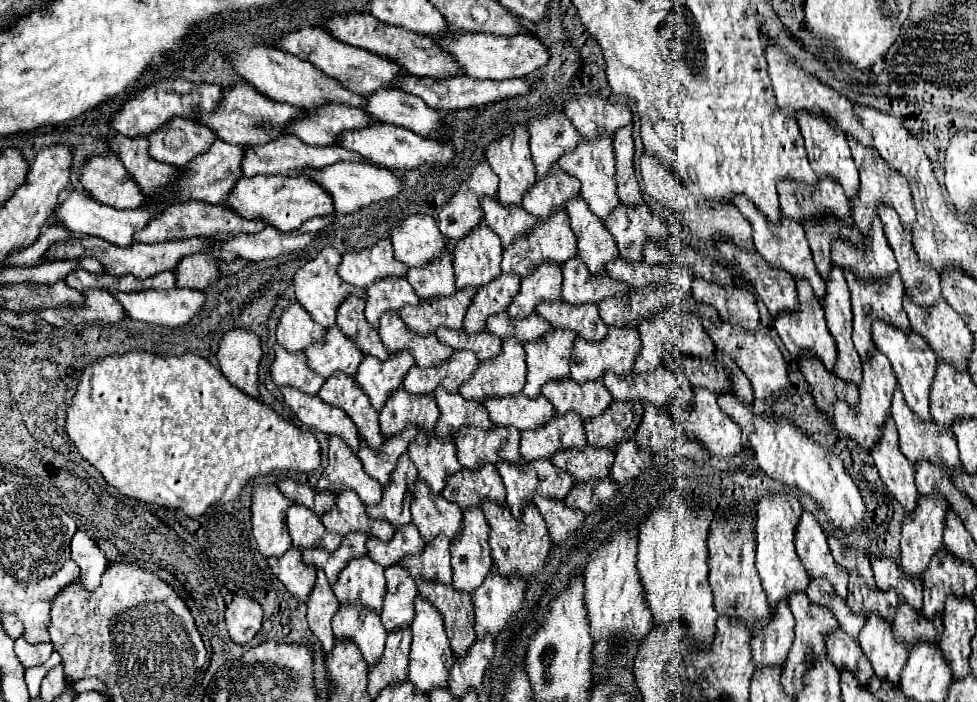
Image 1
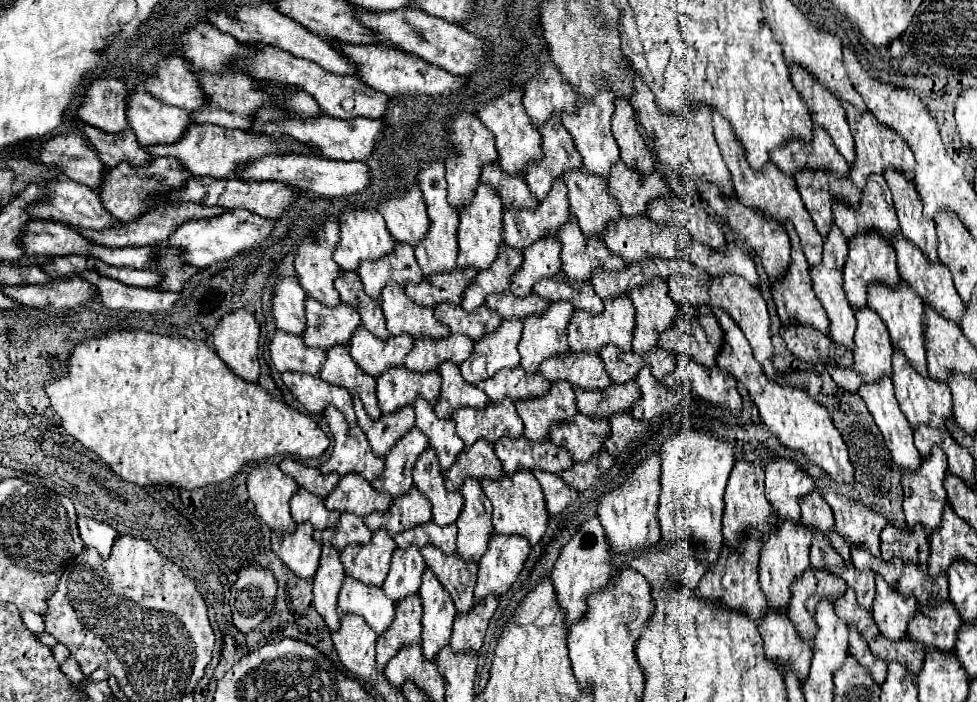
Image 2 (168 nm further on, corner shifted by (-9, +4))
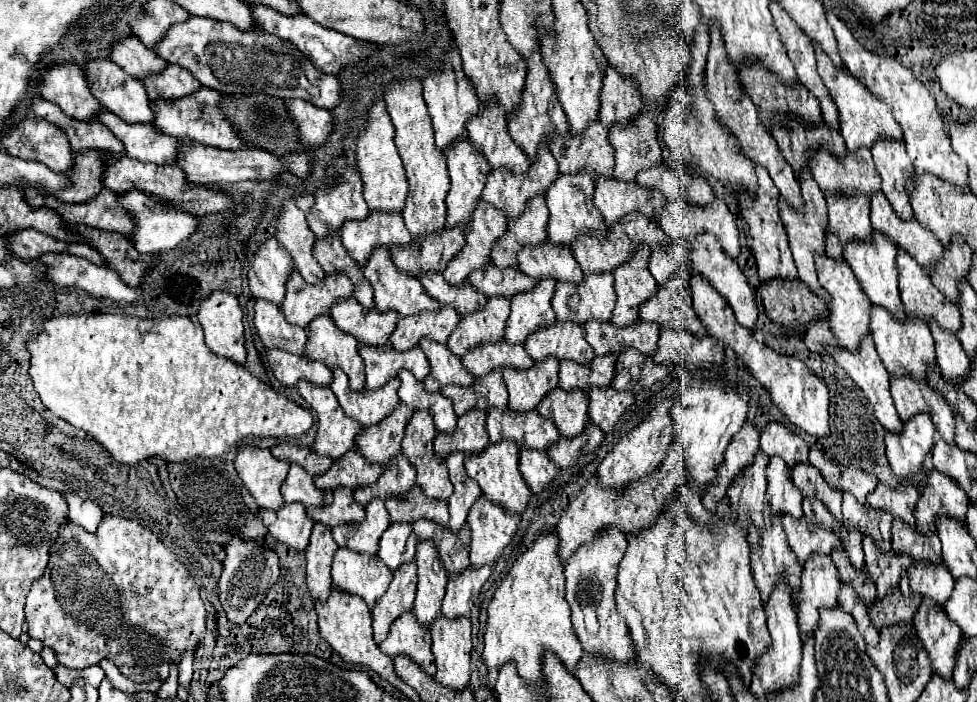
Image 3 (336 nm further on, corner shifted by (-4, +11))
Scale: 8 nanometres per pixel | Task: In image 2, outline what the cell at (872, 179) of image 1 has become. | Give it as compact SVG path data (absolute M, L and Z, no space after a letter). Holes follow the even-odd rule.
M841 101L845 113L847 113L847 123L851 127L851 135L855 139L855 161L851 165L851 179L853 183L863 189L865 187L865 179L871 173L883 173L887 167L895 167L899 171L903 171L909 179L913 179L913 169L915 169L915 159L913 159L913 151L909 149L909 145L887 125L879 123L877 117L871 111L859 111L855 105Z

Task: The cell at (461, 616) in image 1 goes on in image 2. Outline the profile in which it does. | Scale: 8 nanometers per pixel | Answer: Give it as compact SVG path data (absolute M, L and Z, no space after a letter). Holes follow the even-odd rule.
M427 545L421 549L427 567L437 575L439 583L449 591L455 607L459 613L467 613L475 599L473 599L473 587L475 587L475 573L477 563L467 561L457 551L453 555L447 555L439 551L433 545Z

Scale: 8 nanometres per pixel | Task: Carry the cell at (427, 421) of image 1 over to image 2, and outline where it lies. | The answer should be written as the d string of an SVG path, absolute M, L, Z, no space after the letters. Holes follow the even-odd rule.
M403 365L393 367L377 377L377 399L383 413L393 413L399 407L413 405L417 397L437 403L441 375L437 371L409 371Z

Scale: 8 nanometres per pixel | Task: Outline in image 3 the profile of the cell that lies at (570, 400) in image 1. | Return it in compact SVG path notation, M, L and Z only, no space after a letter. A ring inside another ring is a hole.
M556 322L548 328L536 330L534 336L528 336L524 348L534 360L546 360L548 356L554 356L558 360L572 360L576 364L590 364L596 356L578 324Z

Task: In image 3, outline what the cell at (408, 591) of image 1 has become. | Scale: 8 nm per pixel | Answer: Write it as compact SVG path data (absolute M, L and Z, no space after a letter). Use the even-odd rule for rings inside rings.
M390 524L380 538L378 558L382 560L382 564L386 564L386 568L396 572L402 564L414 562L416 544L418 538L414 536L410 524Z

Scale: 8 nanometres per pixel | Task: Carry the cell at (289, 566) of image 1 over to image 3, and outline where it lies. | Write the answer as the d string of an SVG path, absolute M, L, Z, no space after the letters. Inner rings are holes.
M284 504L280 512L260 510L260 516L270 532L270 536L288 548L304 552L308 546L308 538L314 522L308 518L306 508L302 504Z

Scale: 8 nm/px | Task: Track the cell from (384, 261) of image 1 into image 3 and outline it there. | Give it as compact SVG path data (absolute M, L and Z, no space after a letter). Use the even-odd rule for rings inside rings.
M338 158L334 162L334 166L340 172L340 182L330 188L316 190L316 194L314 194L316 202L306 216L310 230L316 234L316 238L328 238L332 232L340 232L342 224L346 220L366 220L366 216L370 216L370 208L368 208L366 200L362 198L362 180L356 174L356 170L352 170L344 158Z

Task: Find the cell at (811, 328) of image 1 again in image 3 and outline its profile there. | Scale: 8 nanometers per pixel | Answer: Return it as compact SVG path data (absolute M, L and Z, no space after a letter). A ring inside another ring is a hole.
M762 166L756 168L756 174L758 174L758 196L756 198L750 198L750 196L742 194L740 196L740 210L742 210L744 220L750 226L750 230L748 230L752 234L750 248L754 252L754 258L756 258L756 264L758 264L760 280L762 282L774 280L774 278L798 280L796 264L792 260L792 252L790 252L790 246L788 246L788 236L786 236L784 224L782 224L782 218L780 218L780 208L778 208L778 198L780 196L778 196L778 188L774 188L774 182L770 180L768 172Z

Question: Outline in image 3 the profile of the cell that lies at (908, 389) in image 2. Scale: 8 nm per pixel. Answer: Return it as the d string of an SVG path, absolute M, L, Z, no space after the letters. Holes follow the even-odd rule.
M874 306L872 308L872 320L870 320L872 338L878 350L878 356L882 358L886 370L892 376L910 376L918 380L920 384L926 384L928 368L936 364L936 352L934 352L934 340L930 334L930 328L922 324L922 320L906 320L898 322L888 310Z

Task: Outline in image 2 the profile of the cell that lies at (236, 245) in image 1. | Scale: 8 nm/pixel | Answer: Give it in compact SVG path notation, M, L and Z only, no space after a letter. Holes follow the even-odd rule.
M235 209L235 211L227 211L225 215L211 217L211 219L185 221L171 233L167 243L169 243L169 247L175 247L181 251L181 259L185 263L203 269L211 263L231 259L239 251L243 251L243 249L259 243L261 239L265 239L265 235L269 235L269 229L263 233L261 227L263 225L257 219L257 215L251 215L249 211L243 211L243 209Z

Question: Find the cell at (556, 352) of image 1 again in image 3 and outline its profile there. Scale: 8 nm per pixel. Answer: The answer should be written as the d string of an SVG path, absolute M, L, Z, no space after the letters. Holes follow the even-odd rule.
M546 278L540 280L532 292L516 294L510 300L512 312L510 320L506 322L506 342L524 344L530 334L556 322L552 310L554 286L556 286L554 278Z

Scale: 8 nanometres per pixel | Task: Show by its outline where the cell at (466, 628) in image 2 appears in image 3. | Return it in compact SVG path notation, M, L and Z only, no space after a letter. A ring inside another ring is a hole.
M482 566L480 570L466 568L460 576L450 578L446 586L446 596L442 600L442 616L446 616L448 620L462 616L470 618L470 610L478 600L480 590L488 580L490 572L492 572L490 566Z

